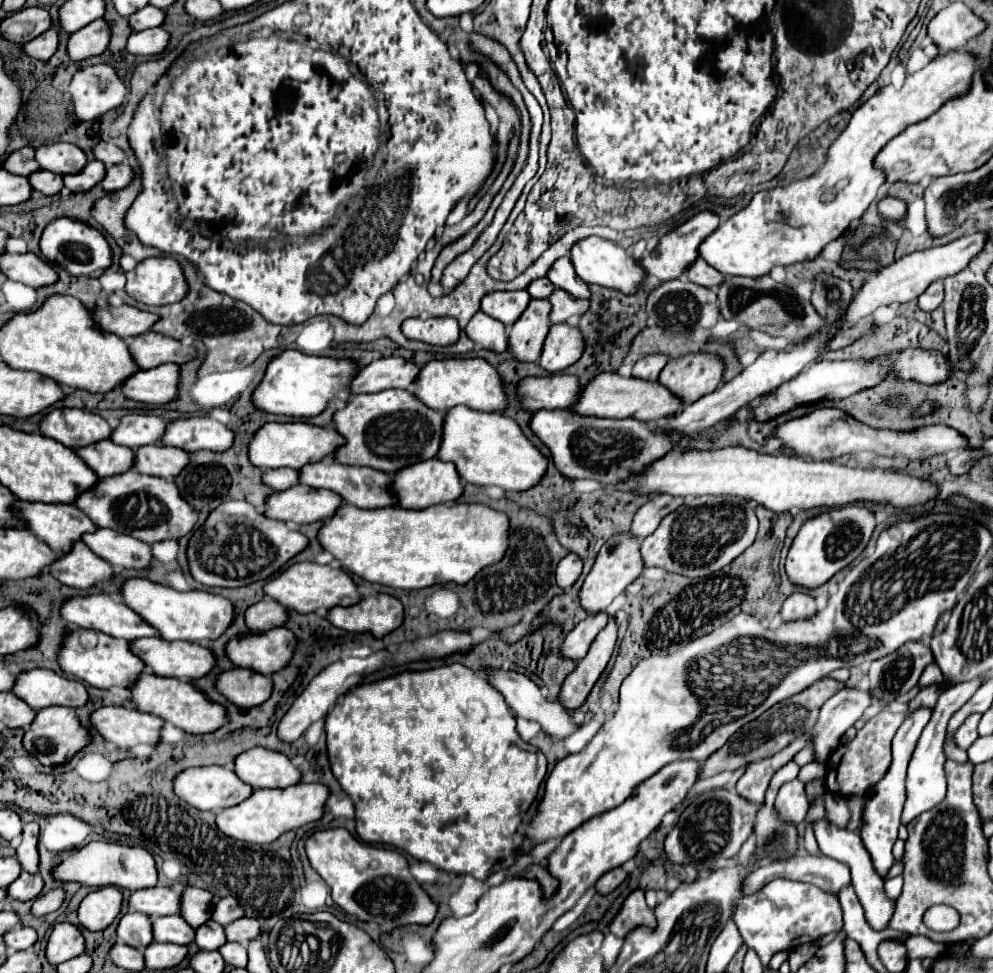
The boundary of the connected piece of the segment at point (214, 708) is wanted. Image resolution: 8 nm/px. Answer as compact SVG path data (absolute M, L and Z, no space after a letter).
M143 673L131 687L131 693L133 693L133 701L137 703L139 711L163 717L165 721L181 727L187 733L203 735L203 733L213 733L221 729L223 725L227 725L227 709L221 703L215 703L209 697L205 697L191 683L183 683L173 677L159 677L159 675Z

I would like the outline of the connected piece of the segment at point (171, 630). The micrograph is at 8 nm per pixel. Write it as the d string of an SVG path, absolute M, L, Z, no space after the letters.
M129 579L121 589L121 599L139 613L151 627L161 631L167 641L191 641L201 643L207 639L219 639L235 621L235 607L229 599L205 591L181 593L171 587L151 583L149 579Z

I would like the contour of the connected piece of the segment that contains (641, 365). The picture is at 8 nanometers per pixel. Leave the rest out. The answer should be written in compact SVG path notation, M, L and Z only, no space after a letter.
M655 353L655 355L647 355L643 359L639 359L633 367L633 377L641 377L641 379L649 379L649 381L657 381L661 369L667 365L669 357L663 353Z

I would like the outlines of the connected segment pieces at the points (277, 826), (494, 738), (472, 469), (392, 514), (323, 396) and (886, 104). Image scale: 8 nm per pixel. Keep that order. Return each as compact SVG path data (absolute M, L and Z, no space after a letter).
M297 783L285 789L259 789L253 791L253 795L245 799L241 805L217 813L217 827L225 835L239 841L273 843L287 831L295 831L301 825L319 821L325 813L327 797L329 797L329 787L321 783Z
M453 663L453 665L427 669L427 671L415 671L415 673L405 671L405 673L399 673L397 677L381 679L369 685L359 685L351 689L349 693L345 693L343 699L339 699L339 703L335 705L335 709L327 715L325 731L327 731L327 751L329 751L331 771L341 783L343 791L355 803L357 833L365 843L393 845L393 847L399 847L401 851L407 851L417 861L429 861L431 865L447 873L473 875L479 881L489 879L489 875L497 871L511 869L517 863L517 859L523 855L523 849L519 849L515 843L515 833L521 827L523 815L527 813L529 805L537 799L541 781L545 779L545 773L547 773L547 759L537 747L527 745L519 739L515 731L513 711L507 707L501 693L479 673L467 669L461 663Z
M453 407L447 411L439 459L455 463L459 475L471 485L497 485L505 491L527 491L535 487L549 465L549 459L527 439L517 421L469 407Z
M345 503L321 527L319 543L323 549L333 553L333 557L341 561L347 571L371 583L393 589L425 589L443 583L465 585L481 569L505 557L505 549L509 547L509 517L503 511L495 511L483 503L445 503L427 507L423 511L409 511L403 507L357 509Z
M285 351L275 357L267 373L257 387L253 401L259 409L277 415L289 417L315 417L321 415L333 399L347 403L351 399L351 381L359 373L359 365L351 359L333 359L333 357L315 357L301 351Z
M965 51L947 53L925 69L911 73L901 89L881 87L853 113L845 131L831 143L823 167L785 187L755 193L751 203L723 221L699 247L701 257L723 275L763 277L777 265L813 261L827 243L841 237L849 225L877 201L885 173L873 165L881 147L903 133L909 125L933 115L947 99L963 95L975 71L975 57Z

